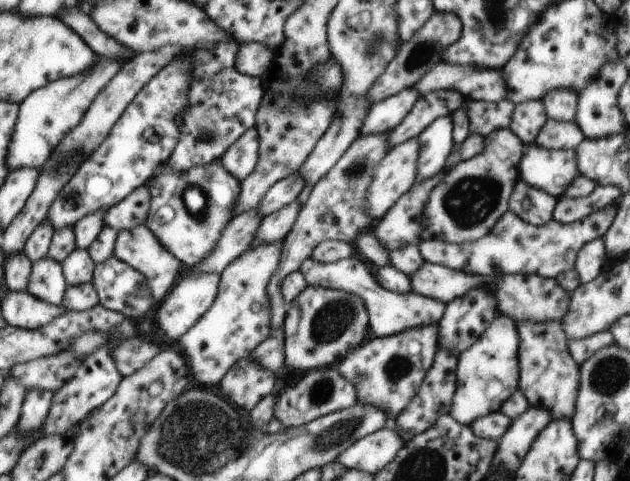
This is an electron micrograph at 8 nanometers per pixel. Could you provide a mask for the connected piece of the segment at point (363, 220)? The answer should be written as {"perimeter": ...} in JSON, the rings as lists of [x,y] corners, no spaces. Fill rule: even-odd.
{"perimeter":[[[391,131],[359,135],[339,161],[313,186],[291,231],[283,239],[279,267],[267,286],[271,329],[281,328],[286,316],[287,306],[280,290],[281,280],[289,273],[299,270],[303,260],[311,257],[312,251],[322,241],[341,240],[353,244],[363,230],[372,229],[376,223],[366,212],[366,195],[374,180],[375,170],[390,150],[390,133]]]}

